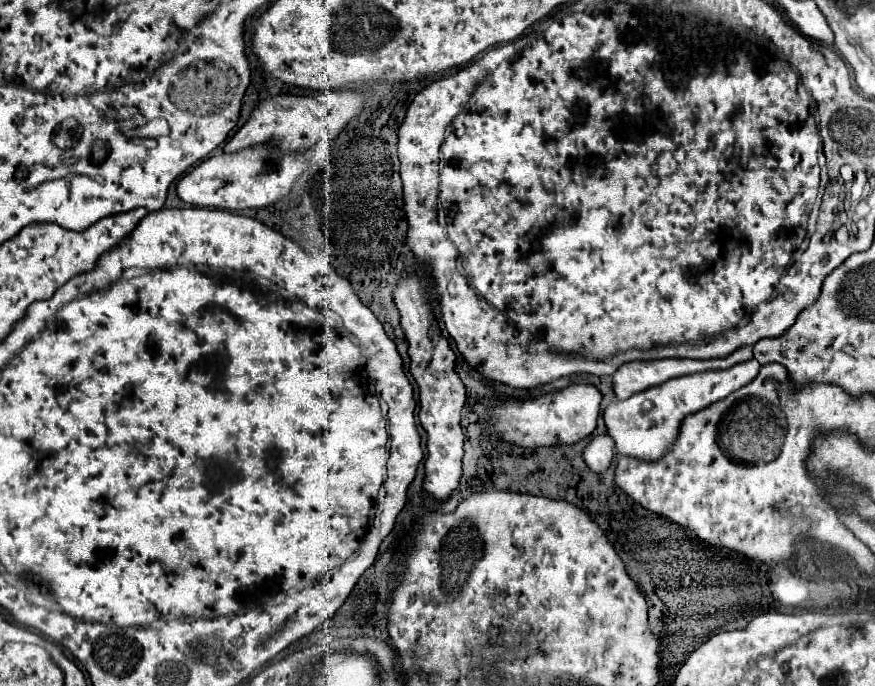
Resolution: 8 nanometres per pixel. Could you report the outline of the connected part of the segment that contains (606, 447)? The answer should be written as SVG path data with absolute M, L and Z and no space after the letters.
M596 436L584 450L584 460L592 472L602 474L614 458L614 442L608 436Z

